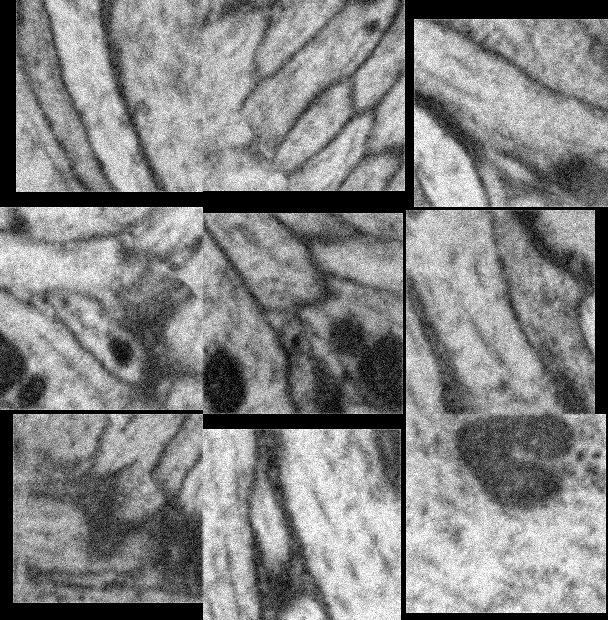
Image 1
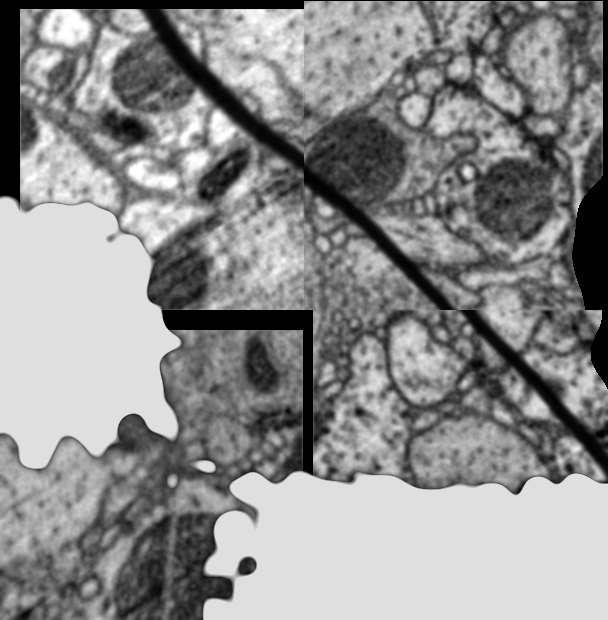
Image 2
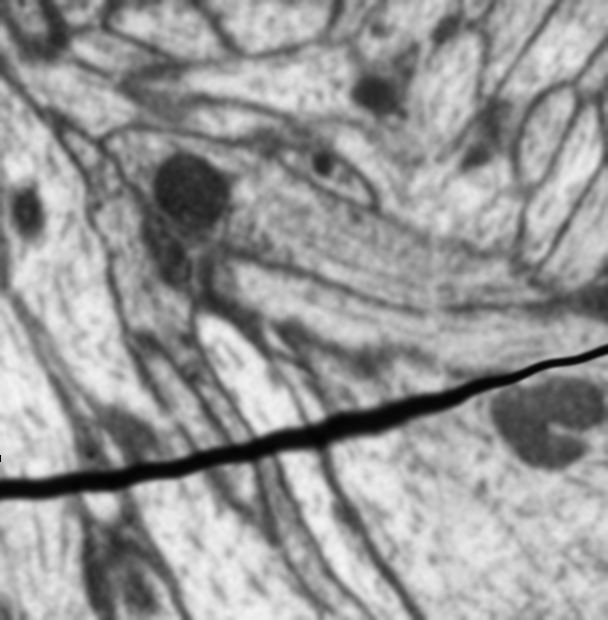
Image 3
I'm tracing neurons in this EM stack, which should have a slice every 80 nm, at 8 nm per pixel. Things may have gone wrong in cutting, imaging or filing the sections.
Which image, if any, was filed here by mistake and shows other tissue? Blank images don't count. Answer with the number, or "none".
2

